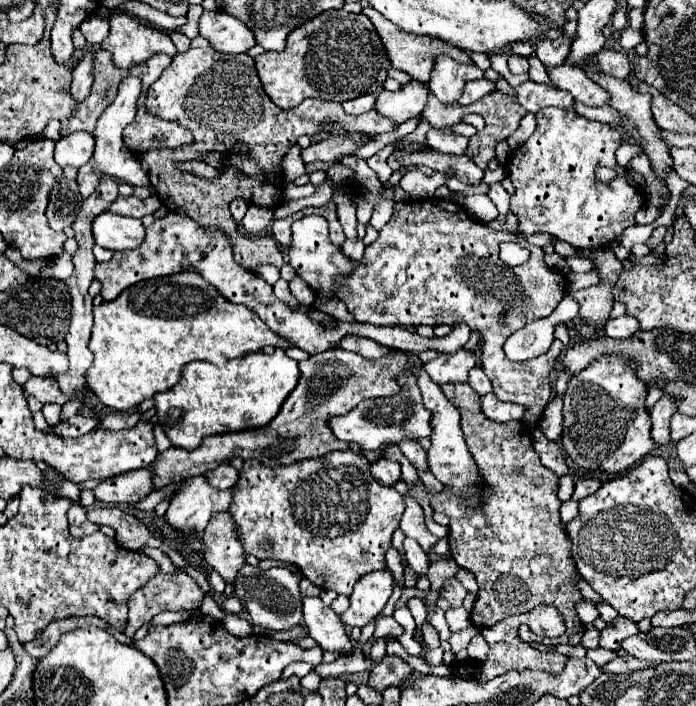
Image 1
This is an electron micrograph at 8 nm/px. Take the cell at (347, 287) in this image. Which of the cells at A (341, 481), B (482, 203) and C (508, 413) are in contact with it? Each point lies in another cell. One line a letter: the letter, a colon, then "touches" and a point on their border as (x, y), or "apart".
A: apart
B: touches (470, 215)
C: touches (510, 401)

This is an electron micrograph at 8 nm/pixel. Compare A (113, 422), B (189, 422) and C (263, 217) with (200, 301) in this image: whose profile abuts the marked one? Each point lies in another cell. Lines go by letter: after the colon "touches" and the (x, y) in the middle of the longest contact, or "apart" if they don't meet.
A: touches (122, 412)
B: touches (204, 361)
C: apart

